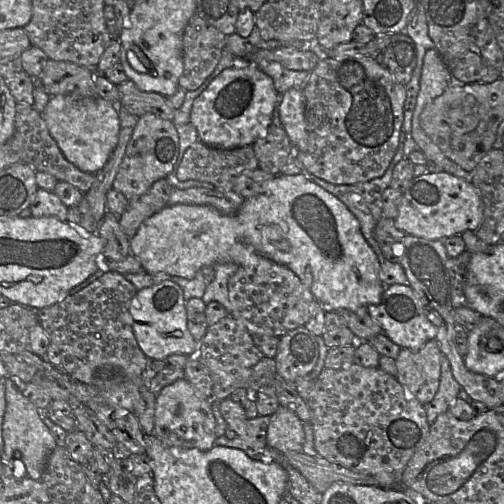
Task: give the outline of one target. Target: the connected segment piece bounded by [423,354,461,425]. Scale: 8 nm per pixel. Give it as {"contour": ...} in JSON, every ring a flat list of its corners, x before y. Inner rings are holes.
{"contour":[[444,354,441,355,440,365,441,373,437,392,429,403,423,404,429,425,436,420,438,415,448,411,451,403,459,398,458,394,461,389,452,374,449,360]]}

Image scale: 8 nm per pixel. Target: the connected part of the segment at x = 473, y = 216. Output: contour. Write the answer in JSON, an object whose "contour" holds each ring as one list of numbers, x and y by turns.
{"contour":[[430,172,414,177,402,193,394,222,396,228,407,235,443,241,451,236,461,236,467,230,475,232,483,222,483,212,483,202,470,180,447,172]]}

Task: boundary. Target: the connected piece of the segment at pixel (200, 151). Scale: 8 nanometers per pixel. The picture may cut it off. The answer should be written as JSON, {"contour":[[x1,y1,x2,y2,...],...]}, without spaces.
{"contour":[[197,141,185,152,177,177,181,181,209,182,216,188,231,191,239,174,257,168,258,161,252,145,223,149]]}

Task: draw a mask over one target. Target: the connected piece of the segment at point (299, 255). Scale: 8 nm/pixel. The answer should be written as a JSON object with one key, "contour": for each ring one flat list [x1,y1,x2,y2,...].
{"contour":[[277,174,262,189,261,192,253,197,244,200,240,209,233,215,225,215,211,206,176,204,165,206,158,212,147,218,139,227,136,234,130,240,131,256,136,257,144,271,152,276,170,275,180,276,186,279,193,279,198,271,206,265,215,265,217,263,235,263,240,265,250,257,263,256,278,264,289,268,300,281,311,291,315,300,322,306,325,312,337,312,341,309,356,310,359,307,366,307,370,304,378,304,386,285,380,279,380,264,376,254,368,244,364,235,361,233,361,226,357,218,350,210,333,194,327,192,319,185,309,181,304,175,284,175]]}

